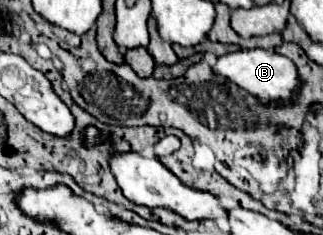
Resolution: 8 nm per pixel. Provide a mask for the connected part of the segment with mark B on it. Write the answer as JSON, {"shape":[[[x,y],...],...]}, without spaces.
{"shape":[[[241,49],[241,51],[235,51],[235,53],[227,53],[227,55],[219,57],[213,71],[231,79],[231,81],[235,81],[239,87],[251,91],[253,95],[261,97],[263,103],[273,103],[273,101],[279,101],[279,99],[291,101],[293,93],[299,87],[295,63],[291,63],[291,59],[287,59],[287,57],[283,57],[275,51],[265,51],[265,49]]]}

